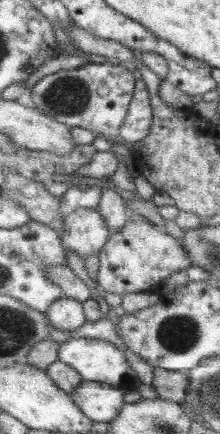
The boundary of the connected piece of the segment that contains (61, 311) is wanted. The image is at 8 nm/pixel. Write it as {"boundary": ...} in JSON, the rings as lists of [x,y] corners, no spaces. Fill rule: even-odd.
{"boundary":[[[71,297],[57,299],[47,314],[51,325],[62,332],[78,331],[87,322],[84,304]]]}

